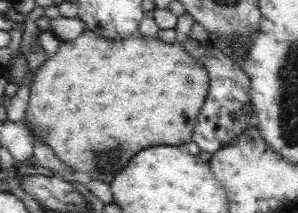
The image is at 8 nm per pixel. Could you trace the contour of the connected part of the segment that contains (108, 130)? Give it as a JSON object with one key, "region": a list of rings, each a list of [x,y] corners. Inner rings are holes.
{"region":[[[85,29],[77,38],[69,40],[69,42],[61,42],[56,54],[48,58],[37,69],[30,85],[30,98],[26,108],[27,115],[23,122],[38,138],[48,144],[54,150],[57,158],[69,165],[73,172],[86,172],[91,174],[93,180],[101,180],[110,184],[117,177],[117,174],[121,174],[121,170],[129,164],[133,154],[141,152],[143,148],[163,146],[163,144],[165,146],[185,147],[185,144],[192,140],[194,126],[209,90],[209,81],[209,75],[205,67],[200,63],[199,59],[191,56],[184,49],[184,45],[181,42],[167,43],[157,35],[143,36],[140,33],[133,34],[129,38],[123,38],[123,40],[111,40],[110,38],[101,38],[92,30]]]}

